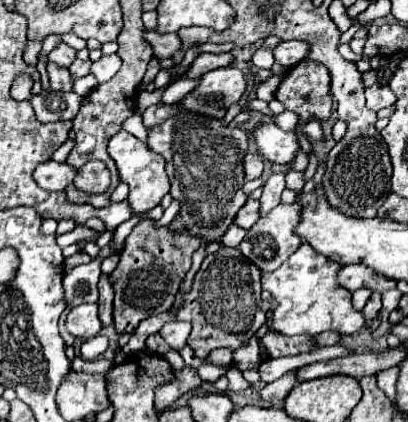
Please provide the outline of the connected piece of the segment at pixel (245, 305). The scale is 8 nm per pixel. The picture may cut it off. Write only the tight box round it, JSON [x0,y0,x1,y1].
[123,247,267,361]

